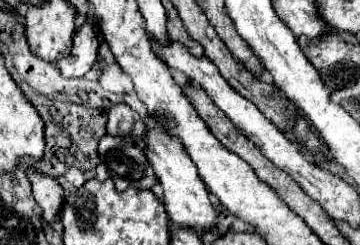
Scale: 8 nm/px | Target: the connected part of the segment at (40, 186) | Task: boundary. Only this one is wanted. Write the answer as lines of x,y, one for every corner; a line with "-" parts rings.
28,169
28,179
32,183
32,193
36,203
42,209
42,217
48,223
54,223
58,219
58,213
62,209
64,201
64,189
56,183
56,179
38,173
36,169

